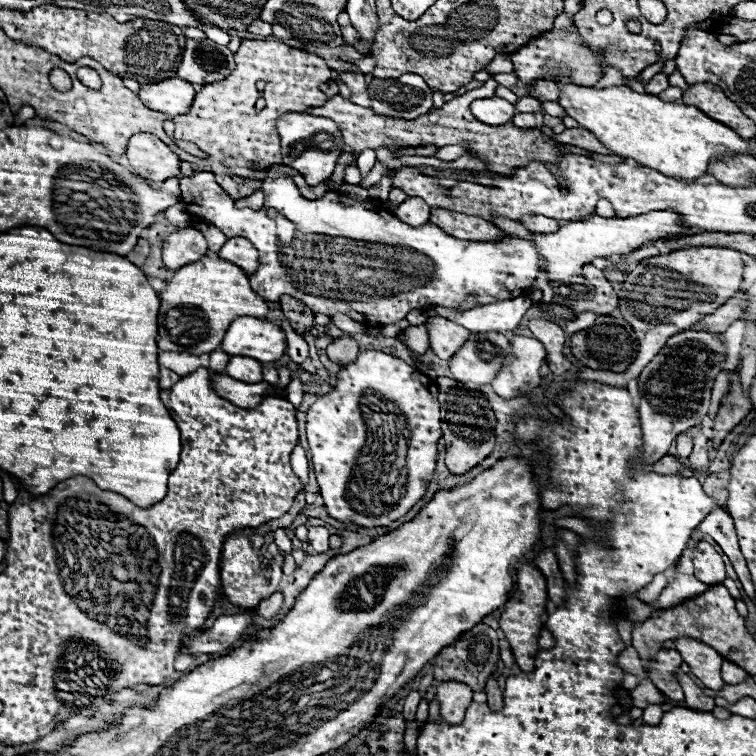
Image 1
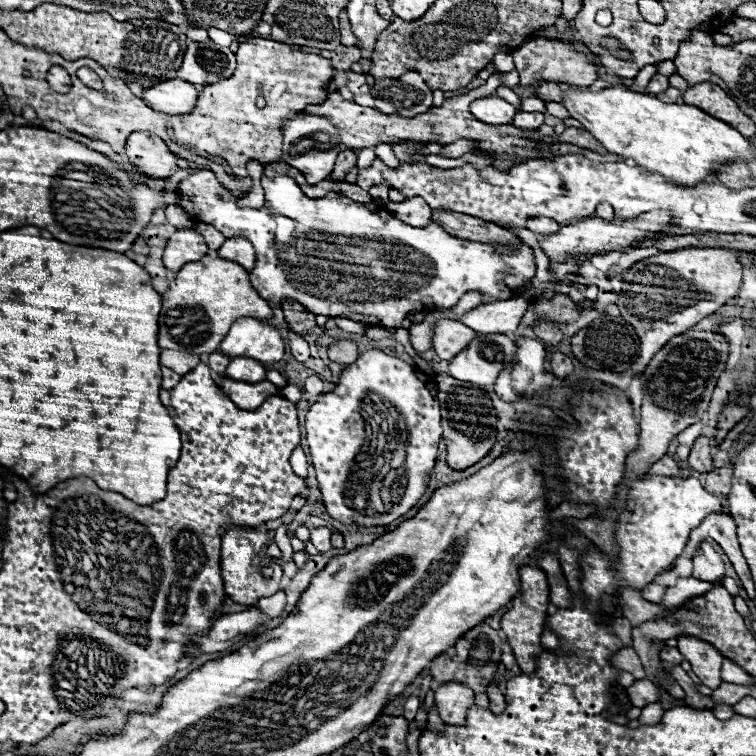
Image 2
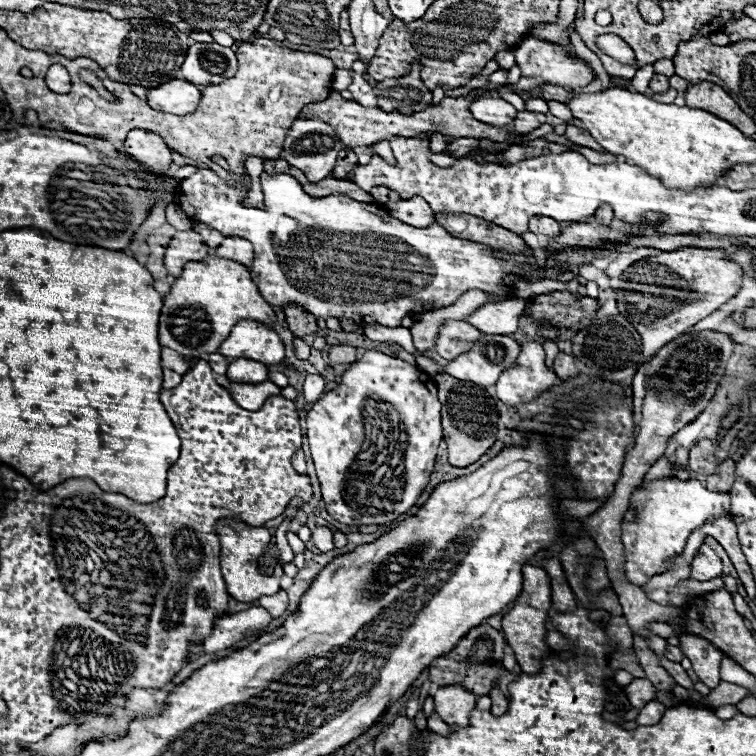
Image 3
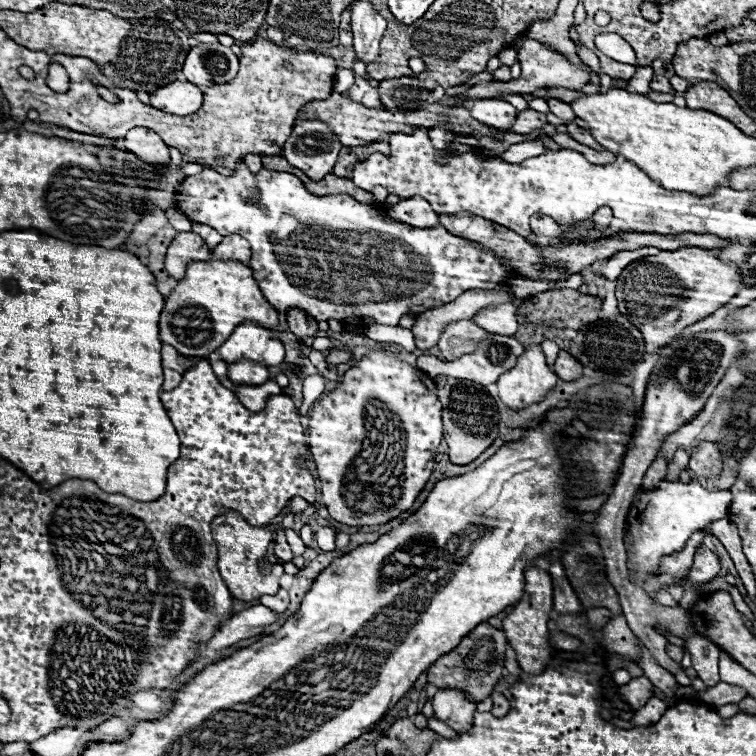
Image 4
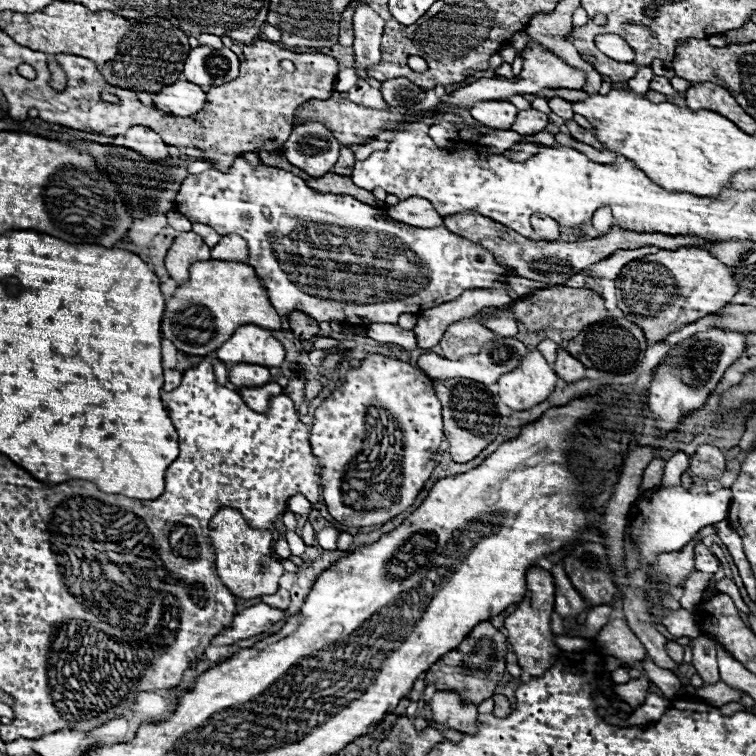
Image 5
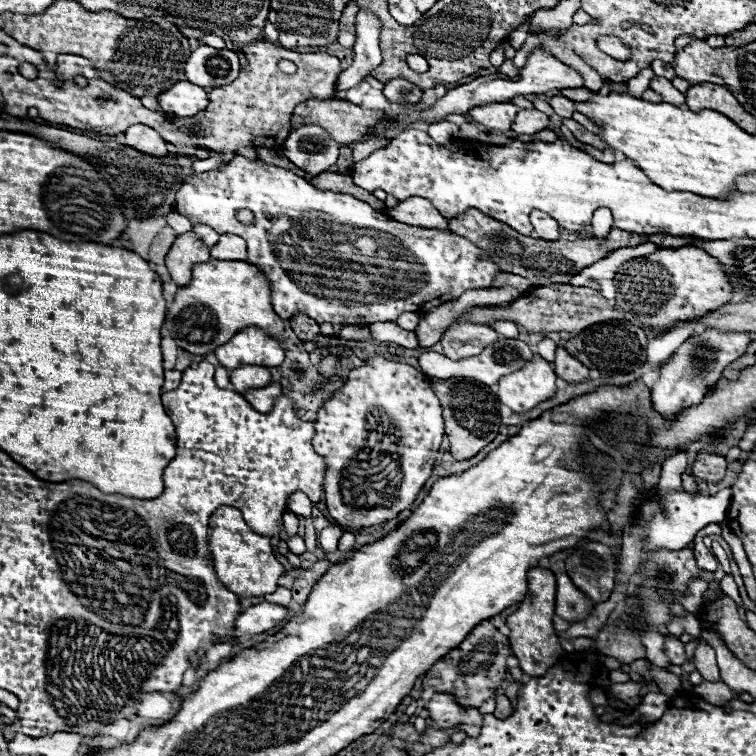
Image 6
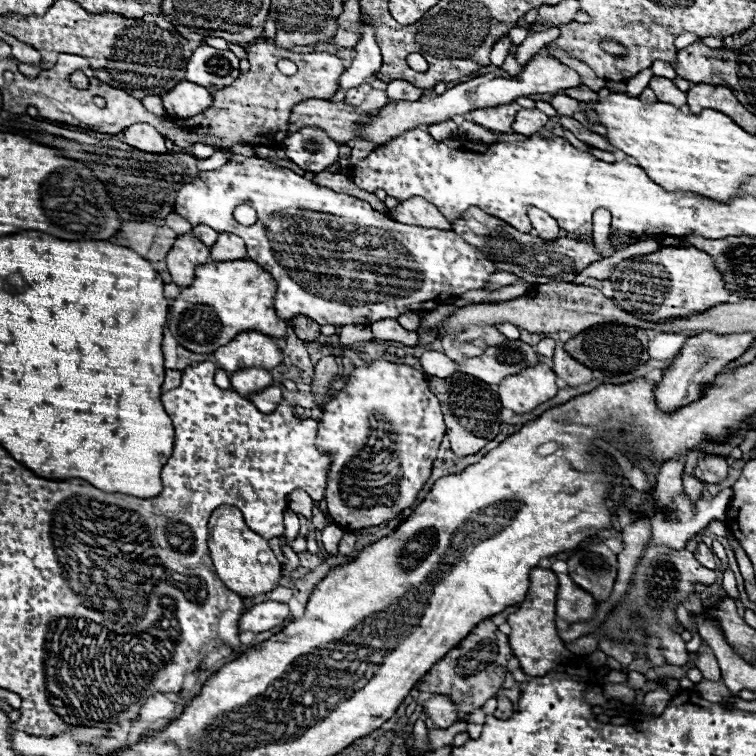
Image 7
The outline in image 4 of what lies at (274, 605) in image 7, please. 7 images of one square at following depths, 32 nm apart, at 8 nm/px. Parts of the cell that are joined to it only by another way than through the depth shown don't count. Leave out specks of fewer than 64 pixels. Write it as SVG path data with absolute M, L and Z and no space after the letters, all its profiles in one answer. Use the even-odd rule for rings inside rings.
M262 604L252 606L248 610L242 610L242 612L234 614L232 618L228 618L224 624L220 624L220 628L214 632L212 640L208 640L206 648L222 650L222 648L228 648L228 646L236 644L238 640L246 640L250 636L258 636L276 618L278 618L278 614L270 612Z

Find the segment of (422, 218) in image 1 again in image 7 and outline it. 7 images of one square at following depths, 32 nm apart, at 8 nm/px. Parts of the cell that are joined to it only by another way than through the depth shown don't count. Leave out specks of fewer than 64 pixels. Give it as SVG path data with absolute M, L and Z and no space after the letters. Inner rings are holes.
M418 196L400 202L396 208L388 210L388 214L392 220L402 222L402 224L450 230L450 222L440 214L440 210L428 200L420 200Z

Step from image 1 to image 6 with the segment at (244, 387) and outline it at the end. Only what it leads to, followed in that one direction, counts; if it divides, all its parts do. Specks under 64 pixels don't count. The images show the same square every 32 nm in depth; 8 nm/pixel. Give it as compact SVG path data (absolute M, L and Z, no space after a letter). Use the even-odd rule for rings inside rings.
M272 382L268 384L268 388L260 388L260 392L244 392L244 398L246 402L258 410L258 412L268 412L274 404L274 400L282 394L282 386Z

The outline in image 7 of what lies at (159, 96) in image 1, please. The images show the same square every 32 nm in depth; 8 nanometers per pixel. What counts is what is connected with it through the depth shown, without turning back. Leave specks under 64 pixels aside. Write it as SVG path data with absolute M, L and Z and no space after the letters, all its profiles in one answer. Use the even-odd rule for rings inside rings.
M178 82L170 92L162 94L162 106L170 116L190 118L204 112L212 104L212 96L204 86L192 82Z

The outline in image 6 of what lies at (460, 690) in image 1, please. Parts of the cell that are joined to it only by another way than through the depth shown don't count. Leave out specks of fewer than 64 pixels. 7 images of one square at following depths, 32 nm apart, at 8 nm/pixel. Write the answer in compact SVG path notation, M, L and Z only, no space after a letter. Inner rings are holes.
M446 692L434 694L432 700L428 702L430 718L438 728L462 728L468 736L476 736L478 730L470 730L472 726L480 726L482 714L476 708L464 710L460 704L456 704L454 696L448 696Z

